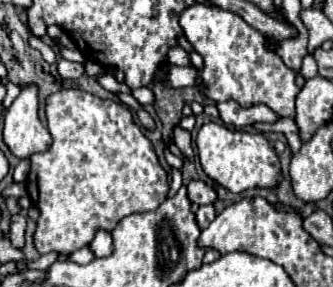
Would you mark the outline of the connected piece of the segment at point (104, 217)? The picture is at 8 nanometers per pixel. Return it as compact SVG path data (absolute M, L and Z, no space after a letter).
M60 89L56 93L52 93L48 99L46 99L46 127L52 135L52 147L46 151L46 153L36 153L30 157L30 163L32 163L32 169L28 173L28 179L26 179L26 191L28 191L28 197L32 199L32 203L38 207L40 211L40 217L36 221L36 231L34 233L34 245L36 245L37 251L43 255L46 253L74 253L86 245L92 243L92 237L104 229L104 231L112 231L124 217L132 215L132 213L138 213L138 211L150 211L150 209L156 209L164 199L166 199L166 193L168 193L168 173L160 167L158 163L158 157L154 153L154 147L152 143L146 139L146 135L140 131L140 127L134 123L134 117L132 117L132 111L126 107L126 105L120 105L116 101L110 101L110 99L100 99L96 95L90 95L86 91L80 91L80 89Z

